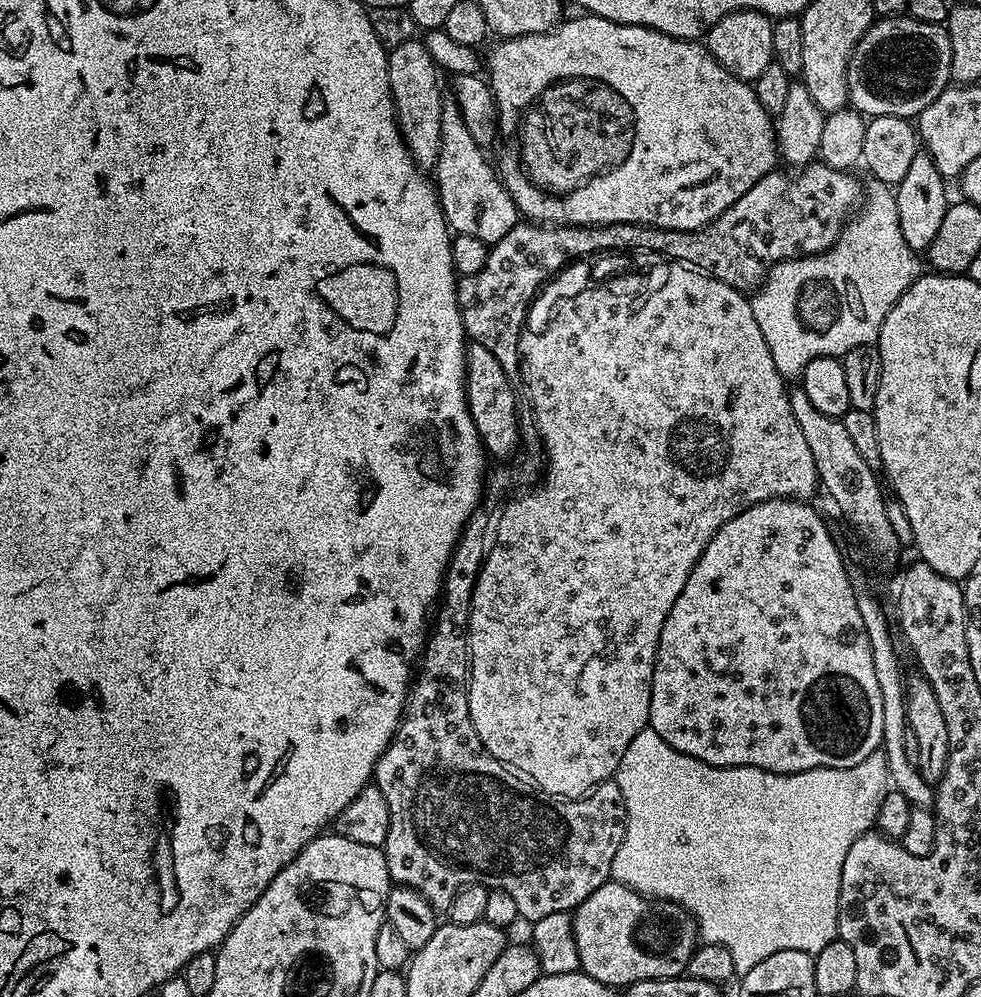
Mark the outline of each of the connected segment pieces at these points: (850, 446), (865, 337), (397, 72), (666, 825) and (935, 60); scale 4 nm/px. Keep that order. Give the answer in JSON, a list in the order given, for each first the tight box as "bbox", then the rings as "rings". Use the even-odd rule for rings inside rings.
[{"bbox":[788,386,902,568],"rings":[[[799,386],[789,391],[788,401],[790,410],[794,410],[794,419],[798,426],[802,426],[802,435],[810,446],[810,454],[814,454],[814,466],[820,479],[819,487],[828,491],[829,498],[840,507],[841,514],[856,527],[857,534],[873,558],[884,568],[894,567],[902,552],[902,545],[898,542],[898,534],[894,534],[894,526],[890,526],[890,518],[886,518],[886,493],[880,489],[881,477],[877,469],[866,466],[843,419],[835,420],[822,414],[810,402],[810,398],[806,398]]]},{"bbox":[751,179,921,378],"rings":[[[869,179],[862,188],[862,207],[853,215],[852,219],[844,225],[840,232],[840,237],[832,243],[832,247],[827,252],[820,252],[816,256],[799,256],[796,260],[784,260],[781,264],[775,264],[768,272],[764,283],[756,289],[751,297],[754,318],[758,321],[758,330],[762,330],[762,338],[766,338],[766,346],[770,346],[770,358],[774,358],[774,366],[778,366],[780,375],[785,378],[799,378],[806,370],[806,362],[814,358],[823,356],[835,356],[843,358],[854,346],[866,346],[876,344],[880,338],[882,322],[886,322],[886,314],[902,298],[902,294],[916,281],[916,277],[921,275],[921,257],[912,251],[910,246],[906,246],[906,238],[902,238],[902,226],[898,222],[898,202],[896,193],[889,185],[880,180]]]},{"bbox":[388,39,445,170],"rings":[[[423,39],[407,40],[402,42],[402,46],[394,46],[388,53],[388,77],[390,94],[396,107],[396,124],[413,161],[424,170],[435,169],[442,138],[445,97],[440,96],[440,76],[441,69],[430,58],[430,50],[426,50]]]},{"bbox":[607,726,892,974],"rings":[[[650,726],[639,728],[634,730],[634,734],[630,734],[626,746],[622,746],[622,754],[618,754],[618,762],[612,768],[610,779],[618,786],[618,794],[622,794],[624,831],[608,863],[607,883],[643,888],[656,894],[665,892],[676,900],[685,900],[690,907],[696,908],[701,922],[708,927],[709,937],[724,940],[731,945],[736,952],[736,972],[740,974],[754,970],[754,966],[758,966],[762,958],[770,958],[774,950],[783,948],[815,950],[837,935],[836,895],[838,874],[842,874],[842,862],[846,854],[850,854],[857,840],[868,832],[870,814],[874,814],[874,806],[878,806],[878,802],[882,802],[882,798],[889,795],[892,783],[883,750],[871,752],[866,759],[852,768],[819,768],[813,772],[779,776],[757,768],[715,768],[703,764],[674,750],[674,746],[670,746],[670,742],[662,739]]]},{"bbox":[848,14,952,118],"rings":[[[907,14],[895,16],[894,18],[877,19],[876,23],[870,26],[870,30],[866,30],[866,34],[856,43],[856,48],[852,51],[852,57],[848,63],[848,104],[868,118],[874,116],[919,117],[920,112],[926,110],[926,106],[930,106],[930,102],[934,102],[934,98],[938,98],[938,94],[942,94],[944,88],[949,87],[950,81],[952,80],[952,75],[950,74],[951,57],[952,47],[950,46],[947,27],[931,24],[930,22],[918,22],[913,16]]]}]

